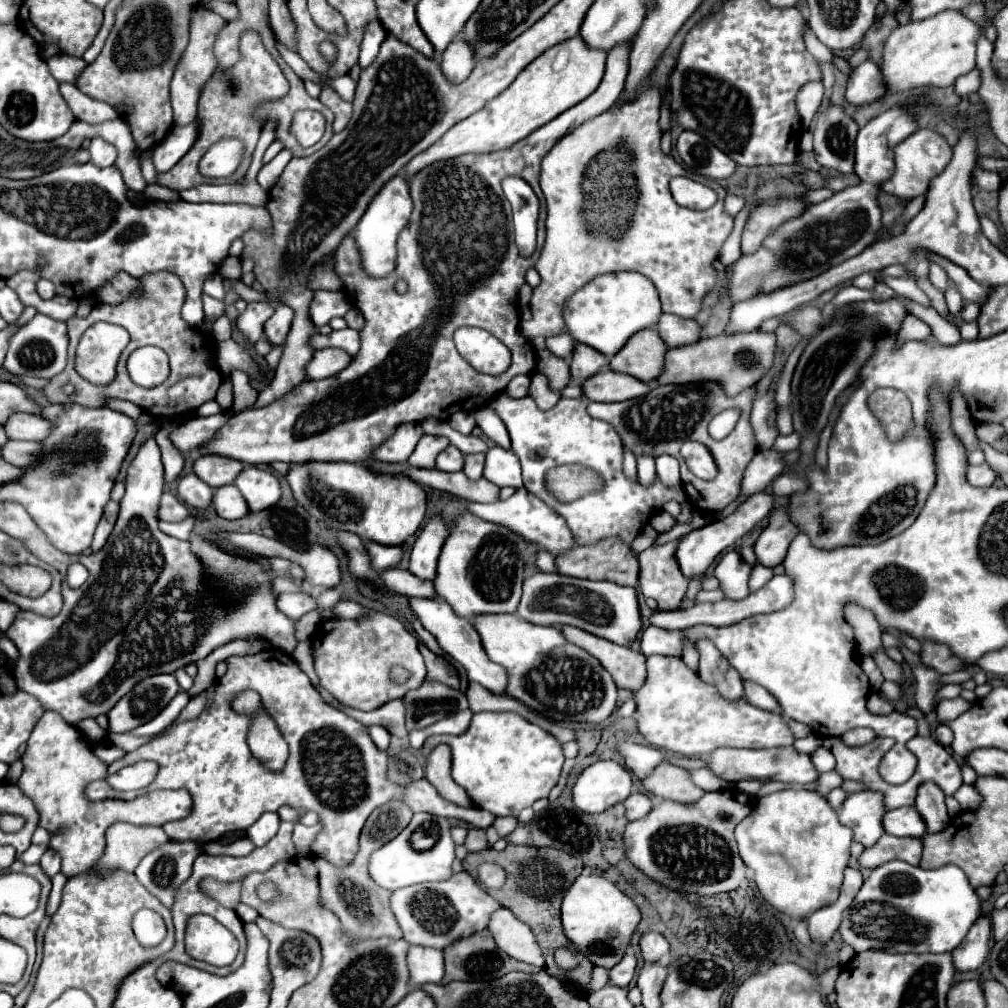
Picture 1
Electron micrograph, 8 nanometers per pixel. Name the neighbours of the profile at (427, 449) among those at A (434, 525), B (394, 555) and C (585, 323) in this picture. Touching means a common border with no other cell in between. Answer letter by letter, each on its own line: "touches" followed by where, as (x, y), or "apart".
A: apart
B: apart
C: apart

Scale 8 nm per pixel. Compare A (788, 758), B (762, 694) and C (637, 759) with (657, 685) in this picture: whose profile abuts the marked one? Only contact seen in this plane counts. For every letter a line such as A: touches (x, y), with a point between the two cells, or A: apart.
A: touches (748, 748)
B: touches (758, 706)
C: touches (658, 748)

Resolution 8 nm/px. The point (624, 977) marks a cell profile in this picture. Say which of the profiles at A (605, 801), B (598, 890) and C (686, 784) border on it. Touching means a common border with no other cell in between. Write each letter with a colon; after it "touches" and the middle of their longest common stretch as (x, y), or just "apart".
A: apart
B: touches (618, 962)
C: apart

